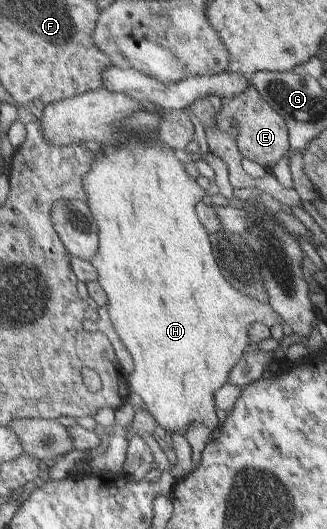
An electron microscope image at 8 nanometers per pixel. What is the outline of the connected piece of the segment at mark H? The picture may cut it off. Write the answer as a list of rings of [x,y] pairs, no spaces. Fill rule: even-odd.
[[[110,64],[104,71],[101,72],[101,86],[111,93],[120,93],[136,99],[144,106],[142,111],[134,111],[129,117],[126,117],[119,126],[125,129],[125,141],[119,145],[110,145],[103,148],[103,151],[98,154],[93,154],[93,159],[89,164],[89,169],[81,176],[81,185],[85,192],[85,203],[89,206],[90,214],[97,228],[97,251],[88,261],[96,271],[97,281],[103,288],[107,298],[105,308],[109,316],[109,320],[124,346],[130,353],[134,363],[134,368],[129,376],[130,388],[138,394],[143,401],[144,407],[151,414],[151,418],[157,425],[157,430],[166,432],[166,434],[175,434],[181,436],[182,430],[190,424],[190,422],[202,422],[206,426],[206,418],[216,418],[214,414],[214,402],[212,402],[212,394],[216,388],[220,388],[224,383],[231,368],[238,362],[238,359],[243,355],[248,348],[249,326],[258,321],[265,321],[266,326],[270,328],[274,324],[284,326],[283,320],[278,314],[265,310],[263,304],[254,299],[244,296],[239,293],[238,288],[234,288],[234,284],[230,284],[230,280],[224,282],[225,277],[221,274],[218,268],[218,256],[213,256],[214,244],[210,244],[210,228],[206,228],[206,224],[202,224],[202,212],[198,212],[198,208],[202,208],[202,200],[206,200],[206,188],[202,188],[202,184],[198,184],[198,180],[194,176],[190,176],[190,172],[186,172],[186,162],[184,155],[178,151],[166,146],[159,141],[157,137],[157,128],[161,122],[161,114],[159,110],[168,111],[171,109],[183,109],[196,98],[215,95],[220,100],[224,97],[231,97],[242,92],[248,85],[251,84],[250,76],[234,75],[224,71],[216,75],[198,75],[186,77],[185,79],[173,82],[163,83],[159,80],[154,80],[153,77],[144,76],[141,72],[134,69],[121,69]]]

